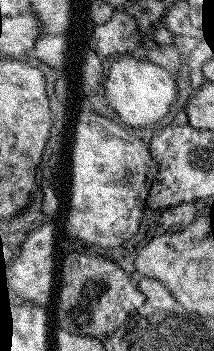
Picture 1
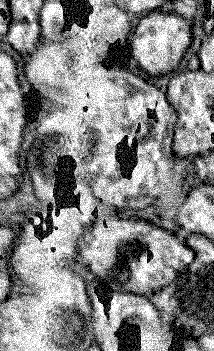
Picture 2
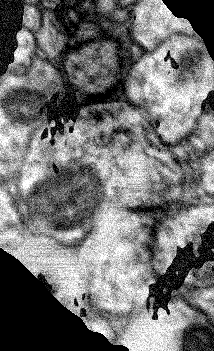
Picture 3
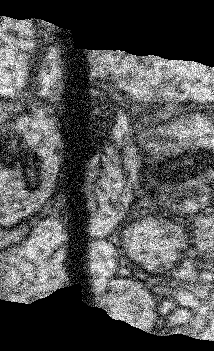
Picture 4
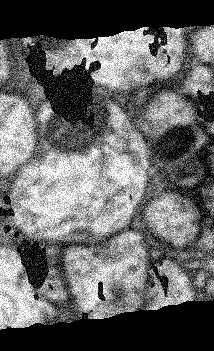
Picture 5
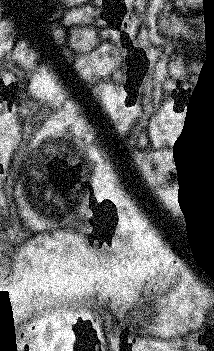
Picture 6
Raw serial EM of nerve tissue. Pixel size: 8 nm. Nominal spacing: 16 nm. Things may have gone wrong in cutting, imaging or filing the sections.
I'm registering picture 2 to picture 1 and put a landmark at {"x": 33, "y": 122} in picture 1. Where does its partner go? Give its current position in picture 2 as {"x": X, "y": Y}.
{"x": 5, "y": 112}

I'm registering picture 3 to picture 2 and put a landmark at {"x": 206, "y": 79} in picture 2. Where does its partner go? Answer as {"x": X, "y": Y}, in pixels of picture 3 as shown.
{"x": 154, "y": 56}

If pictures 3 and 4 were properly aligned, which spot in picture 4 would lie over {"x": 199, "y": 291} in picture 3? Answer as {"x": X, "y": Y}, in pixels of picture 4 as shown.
{"x": 2, "y": 119}

